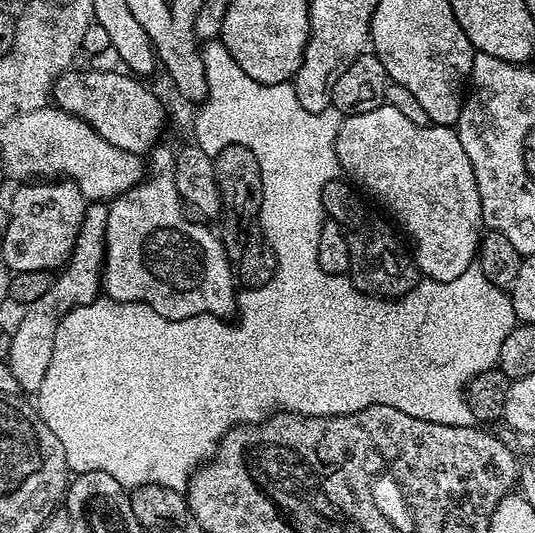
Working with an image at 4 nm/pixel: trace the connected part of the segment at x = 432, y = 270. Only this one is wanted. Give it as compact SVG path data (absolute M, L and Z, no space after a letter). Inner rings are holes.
M388 103L366 113L346 116L337 136L337 160L340 168L344 172L346 169L358 186L366 185L390 209L388 212L407 237L409 232L408 240L422 274L435 281L444 281L463 275L463 271L470 269L478 260L483 236L481 200L471 159L467 159L463 143L459 143L456 128L436 123L424 124L420 125L410 114Z

